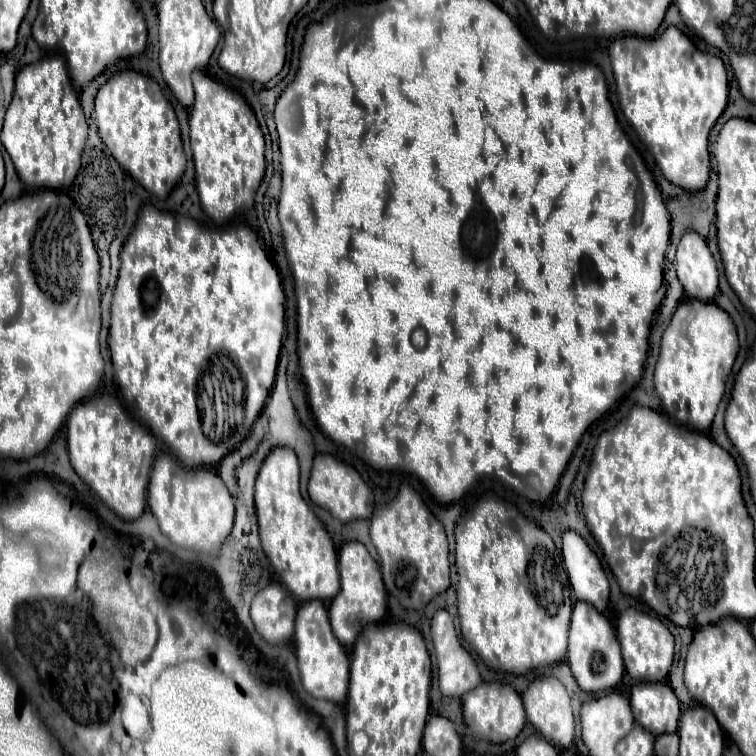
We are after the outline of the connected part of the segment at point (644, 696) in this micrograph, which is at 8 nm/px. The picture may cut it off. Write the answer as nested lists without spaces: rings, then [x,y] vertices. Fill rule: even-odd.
[[[637,682],[629,700],[635,722],[651,734],[657,736],[677,730],[681,704],[667,682]]]

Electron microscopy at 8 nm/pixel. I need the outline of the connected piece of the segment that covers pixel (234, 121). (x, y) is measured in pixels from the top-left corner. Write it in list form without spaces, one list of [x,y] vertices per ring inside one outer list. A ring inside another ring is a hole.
[[[193,72],[195,104],[189,118],[189,138],[195,162],[197,192],[203,210],[213,220],[225,220],[235,212],[249,210],[253,206],[255,192],[265,172],[265,136],[259,122],[239,94],[213,80],[205,72]]]

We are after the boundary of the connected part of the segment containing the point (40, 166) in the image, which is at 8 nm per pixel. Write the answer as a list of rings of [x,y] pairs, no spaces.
[[[61,54],[49,56],[49,60],[39,64],[29,64],[17,74],[13,100],[1,130],[1,142],[27,188],[67,190],[79,172],[87,132],[89,124]]]

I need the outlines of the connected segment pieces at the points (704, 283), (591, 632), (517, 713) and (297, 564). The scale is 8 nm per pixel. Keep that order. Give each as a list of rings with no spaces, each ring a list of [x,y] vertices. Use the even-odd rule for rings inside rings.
[[[695,230],[683,234],[675,254],[675,268],[689,298],[713,300],[717,292],[717,266],[707,242]]]
[[[581,600],[575,602],[573,618],[571,618],[571,632],[569,632],[569,652],[567,662],[585,692],[599,692],[605,688],[613,688],[621,682],[625,674],[625,666],[621,660],[621,646],[617,644],[617,634],[611,622],[597,612],[591,604]]]
[[[481,682],[477,688],[473,688],[473,692],[467,692],[461,702],[465,722],[469,730],[479,738],[487,738],[491,742],[513,740],[525,724],[525,708],[521,708],[521,694],[505,682]]]
[[[273,448],[261,464],[255,482],[255,508],[261,546],[281,584],[297,600],[329,600],[339,592],[337,552],[325,524],[307,506],[299,488],[299,460],[291,448]]]

